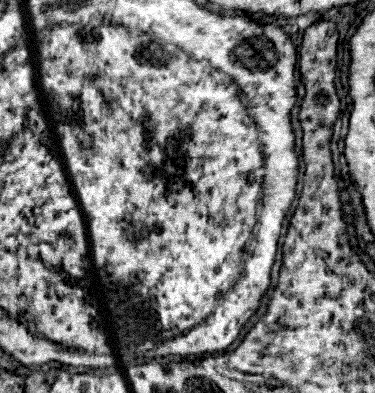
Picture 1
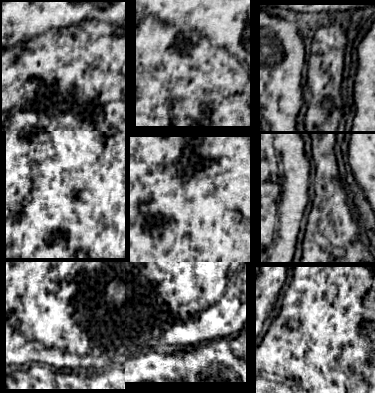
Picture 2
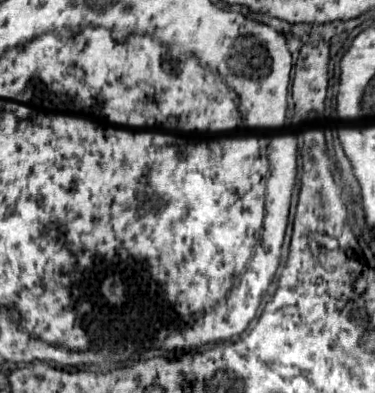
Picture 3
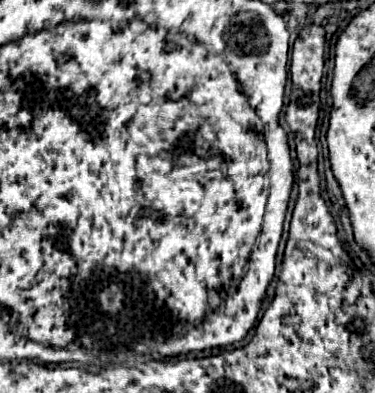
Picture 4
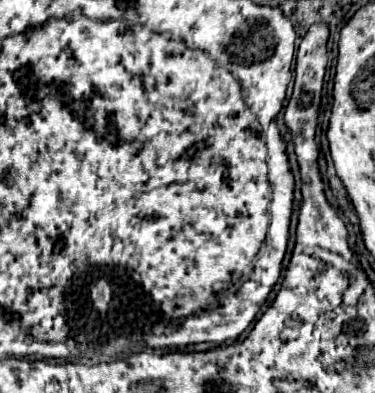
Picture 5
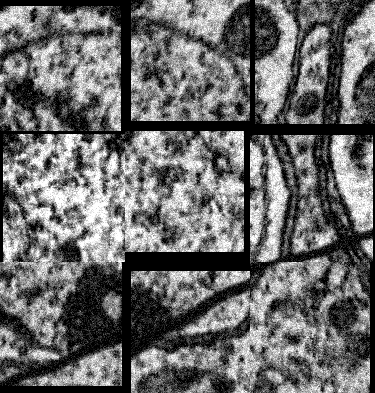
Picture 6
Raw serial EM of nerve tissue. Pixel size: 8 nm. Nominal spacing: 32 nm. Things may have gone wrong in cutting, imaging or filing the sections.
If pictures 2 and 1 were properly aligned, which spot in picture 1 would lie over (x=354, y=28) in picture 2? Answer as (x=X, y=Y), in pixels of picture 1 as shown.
(x=342, y=23)

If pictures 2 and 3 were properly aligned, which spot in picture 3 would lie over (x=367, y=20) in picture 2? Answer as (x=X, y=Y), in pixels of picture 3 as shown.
(x=353, y=36)

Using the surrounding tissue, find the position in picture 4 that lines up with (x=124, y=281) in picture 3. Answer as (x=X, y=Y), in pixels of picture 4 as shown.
(x=122, y=293)

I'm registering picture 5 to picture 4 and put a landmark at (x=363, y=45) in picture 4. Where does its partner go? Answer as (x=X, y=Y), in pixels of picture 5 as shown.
(x=369, y=39)

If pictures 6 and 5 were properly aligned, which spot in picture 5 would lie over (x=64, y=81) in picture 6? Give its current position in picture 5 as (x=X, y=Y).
(x=64, y=66)

